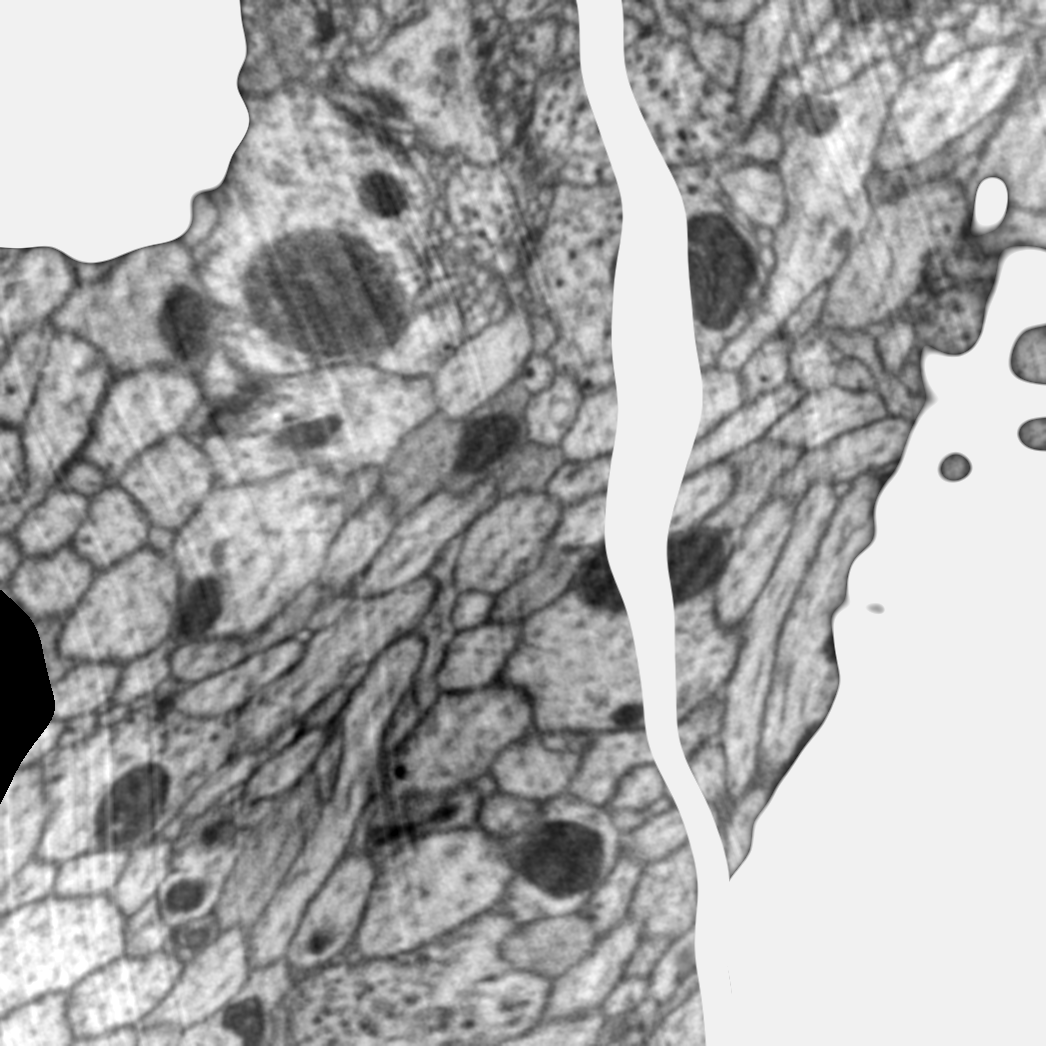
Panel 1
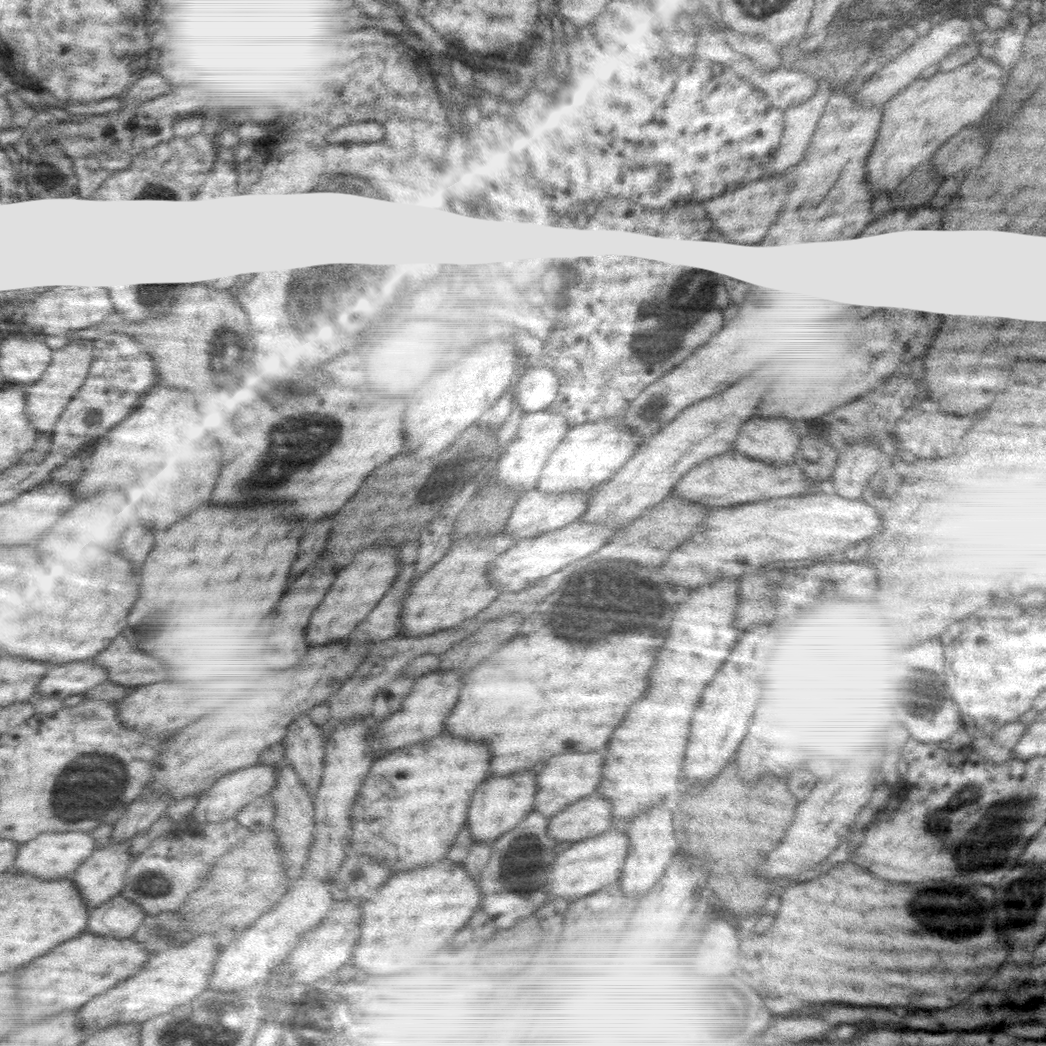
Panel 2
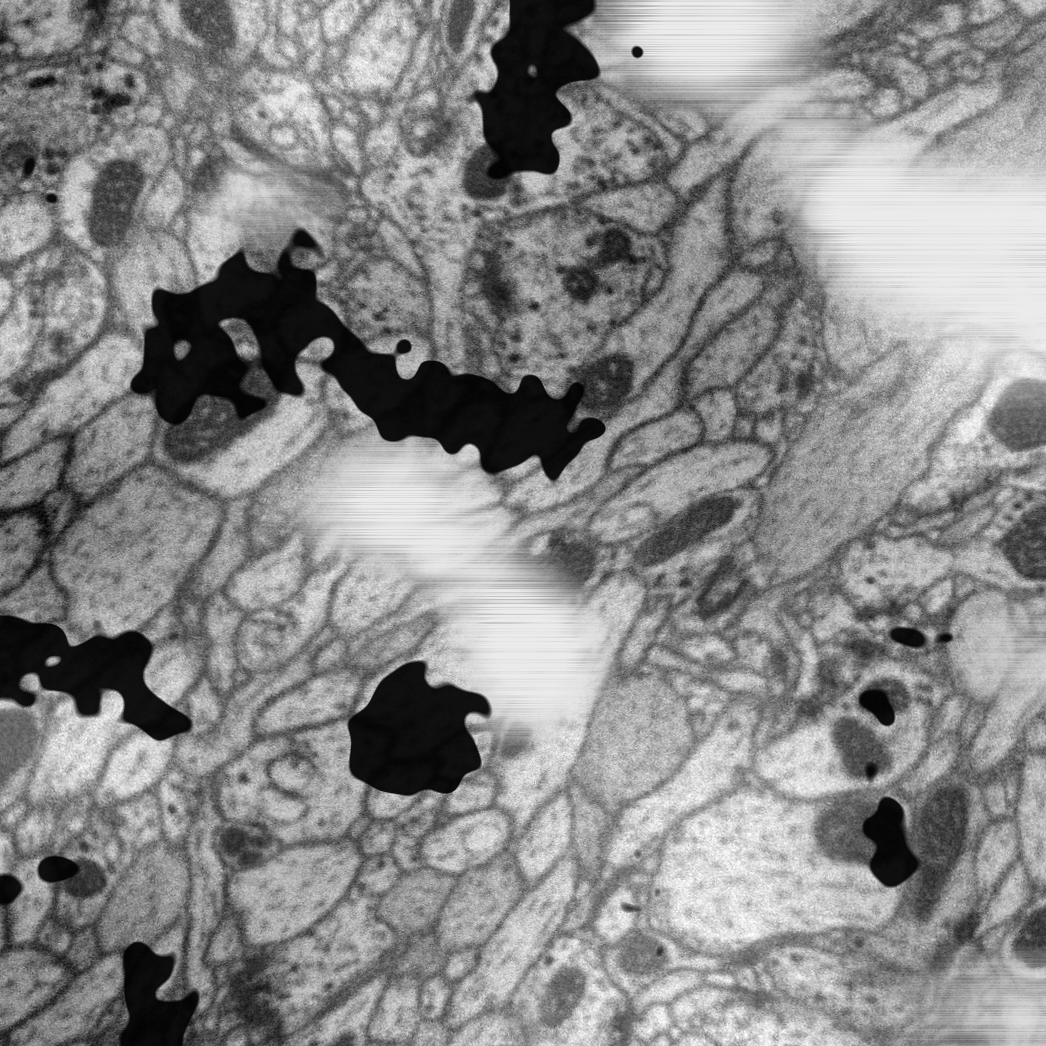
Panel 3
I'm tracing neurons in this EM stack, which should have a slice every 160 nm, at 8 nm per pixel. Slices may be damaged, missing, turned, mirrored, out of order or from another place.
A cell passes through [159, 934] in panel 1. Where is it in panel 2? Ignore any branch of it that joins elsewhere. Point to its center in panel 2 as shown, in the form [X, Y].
[118, 917]

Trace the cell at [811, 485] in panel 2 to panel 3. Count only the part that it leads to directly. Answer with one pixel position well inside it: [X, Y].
[684, 428]

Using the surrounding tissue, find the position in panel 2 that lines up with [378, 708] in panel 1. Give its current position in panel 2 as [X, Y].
[356, 740]

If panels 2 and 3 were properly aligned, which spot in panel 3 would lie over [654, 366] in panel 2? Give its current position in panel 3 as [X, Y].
[606, 325]

